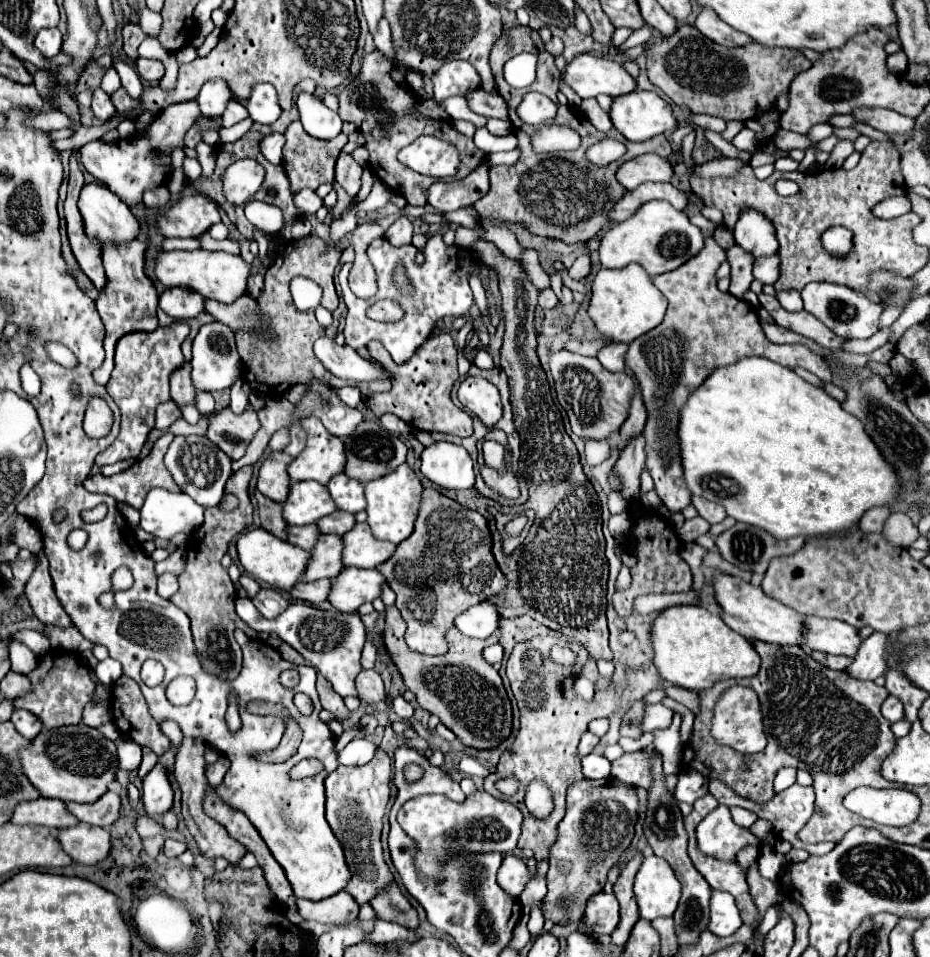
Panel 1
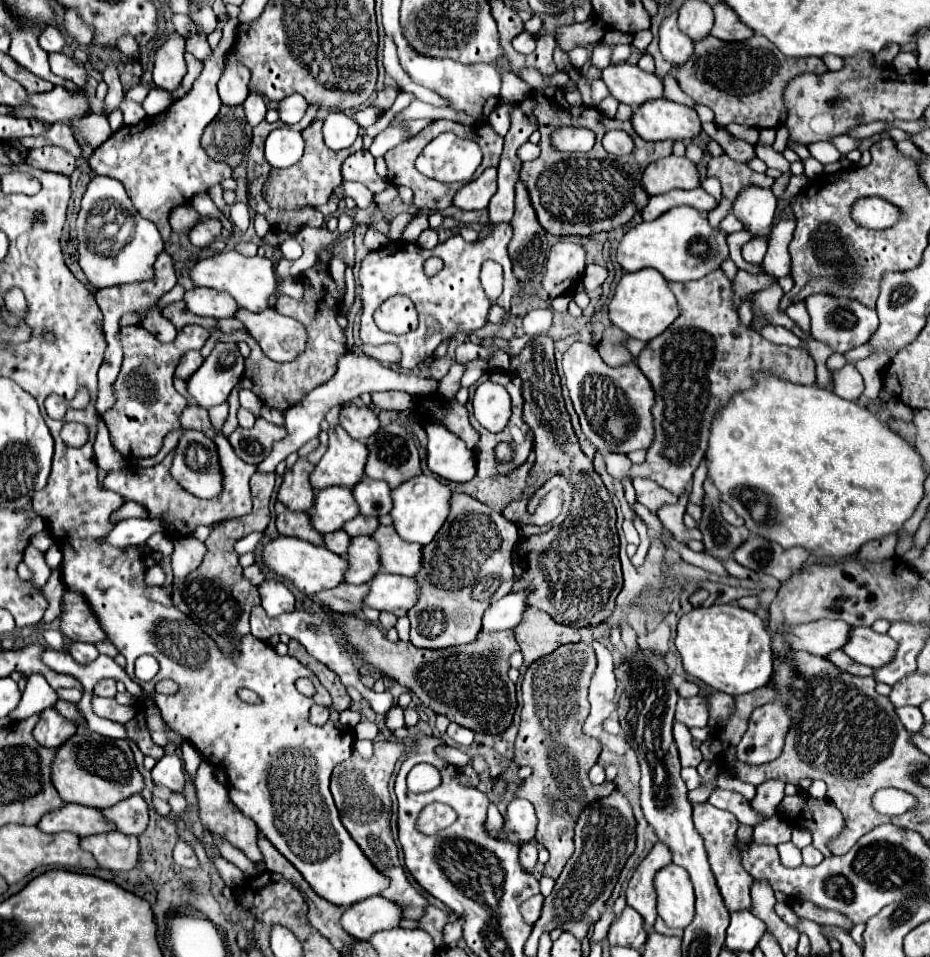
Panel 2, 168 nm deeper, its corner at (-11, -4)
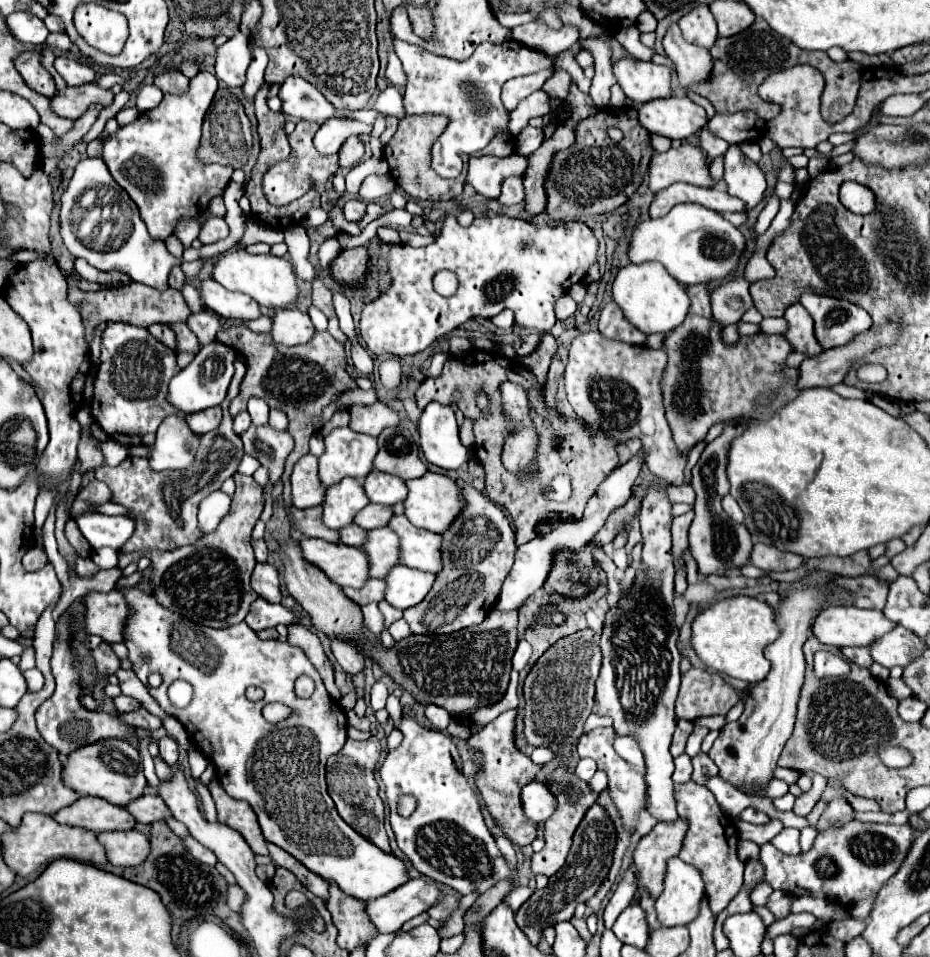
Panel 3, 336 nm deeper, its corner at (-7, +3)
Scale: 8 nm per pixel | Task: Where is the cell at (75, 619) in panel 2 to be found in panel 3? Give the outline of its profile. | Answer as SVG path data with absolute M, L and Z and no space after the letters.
M112 590L108 594L92 592L86 596L86 624L84 630L88 634L96 634L102 640L114 644L122 642L124 624L130 614L130 606L120 590Z

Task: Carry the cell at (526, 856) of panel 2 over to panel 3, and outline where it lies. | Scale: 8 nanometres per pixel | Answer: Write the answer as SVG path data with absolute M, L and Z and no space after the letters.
M506 710L502 712L496 720L486 724L480 732L472 734L466 744L470 750L474 750L480 756L480 768L474 774L476 788L480 790L480 796L494 818L496 826L504 832L504 836L516 844L516 846L526 846L536 838L538 826L532 820L526 820L526 814L522 812L522 800L520 800L520 790L536 778L536 774L542 770L542 764L534 764L530 756L522 754L516 744L514 744L514 720L516 720L516 710Z

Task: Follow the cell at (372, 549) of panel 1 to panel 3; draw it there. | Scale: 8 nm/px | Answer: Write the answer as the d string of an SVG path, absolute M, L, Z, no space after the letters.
M392 516L388 524L400 536L400 562L410 568L438 574L442 570L442 536L414 528L406 516Z

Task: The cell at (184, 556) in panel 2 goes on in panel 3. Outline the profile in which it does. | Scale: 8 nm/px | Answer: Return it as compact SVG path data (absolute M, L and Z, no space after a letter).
M212 492L210 496L206 496L200 502L198 522L200 522L200 528L204 530L204 534L212 532L218 526L218 522L230 510L230 502L232 502L232 498L228 494L224 494L224 492Z

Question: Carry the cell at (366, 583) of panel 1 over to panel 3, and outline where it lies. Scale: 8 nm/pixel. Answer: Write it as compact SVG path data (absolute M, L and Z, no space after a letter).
M398 564L386 576L386 584L388 584L386 602L400 610L416 606L430 592L434 580L436 580L436 574L406 568L406 566Z

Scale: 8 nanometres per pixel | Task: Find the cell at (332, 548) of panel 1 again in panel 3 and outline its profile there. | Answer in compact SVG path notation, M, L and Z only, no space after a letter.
M388 526L370 530L364 550L370 560L370 578L386 578L386 572L398 564L398 536Z

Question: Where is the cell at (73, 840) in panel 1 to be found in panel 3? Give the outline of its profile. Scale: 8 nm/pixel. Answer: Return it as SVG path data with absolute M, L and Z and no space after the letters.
M138 830L102 832L98 834L98 840L106 848L108 862L114 866L138 866L150 854L150 842Z

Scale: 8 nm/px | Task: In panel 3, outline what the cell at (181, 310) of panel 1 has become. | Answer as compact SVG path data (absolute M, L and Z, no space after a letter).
M212 278L202 282L200 294L202 294L204 306L224 318L254 320L254 318L262 316L258 302L254 302L250 296L246 296L242 292L232 292L232 290L222 288L222 284L218 284Z

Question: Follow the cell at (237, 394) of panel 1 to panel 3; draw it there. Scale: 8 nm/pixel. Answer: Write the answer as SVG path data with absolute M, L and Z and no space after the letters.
M244 410L234 418L234 432L240 436L242 432L246 432L250 428L250 414Z

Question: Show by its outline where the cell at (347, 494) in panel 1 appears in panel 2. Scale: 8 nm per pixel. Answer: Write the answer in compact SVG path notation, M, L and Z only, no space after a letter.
M362 477L360 483L352 489L354 499L360 507L362 515L386 515L392 509L390 487L384 481L374 481Z

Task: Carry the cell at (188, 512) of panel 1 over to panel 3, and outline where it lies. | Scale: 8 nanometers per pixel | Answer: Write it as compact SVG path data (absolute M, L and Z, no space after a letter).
M84 512L78 514L74 520L94 550L102 546L120 550L134 532L134 522L128 516L104 516L98 512Z

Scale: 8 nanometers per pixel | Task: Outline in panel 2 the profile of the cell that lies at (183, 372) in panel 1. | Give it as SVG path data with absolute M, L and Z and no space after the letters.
M188 351L188 353L182 357L180 365L176 367L176 377L188 381L190 375L194 375L194 371L198 371L198 367L202 365L202 361L204 361L204 359L202 359L202 355L200 355L198 351Z

